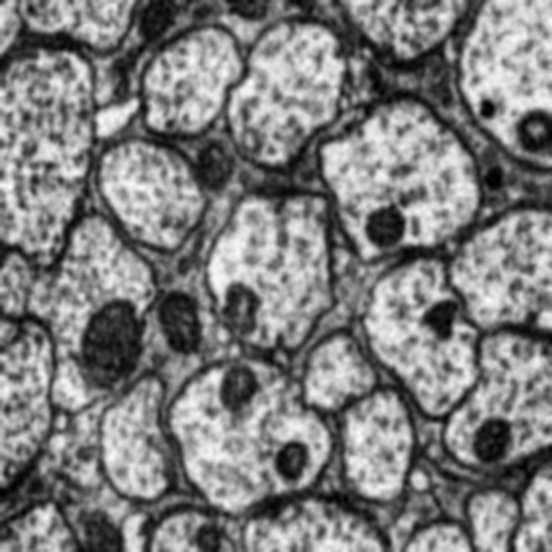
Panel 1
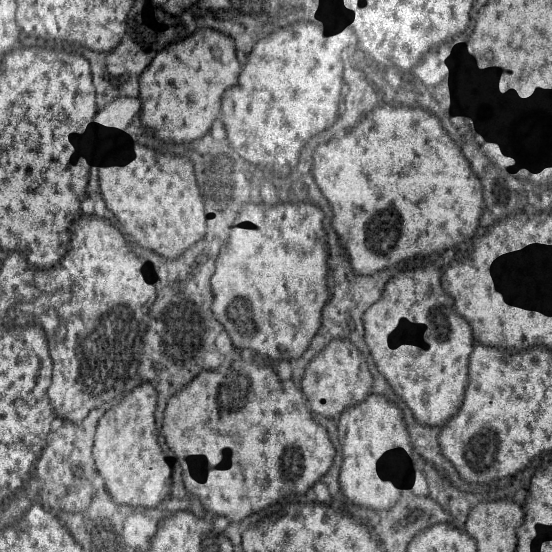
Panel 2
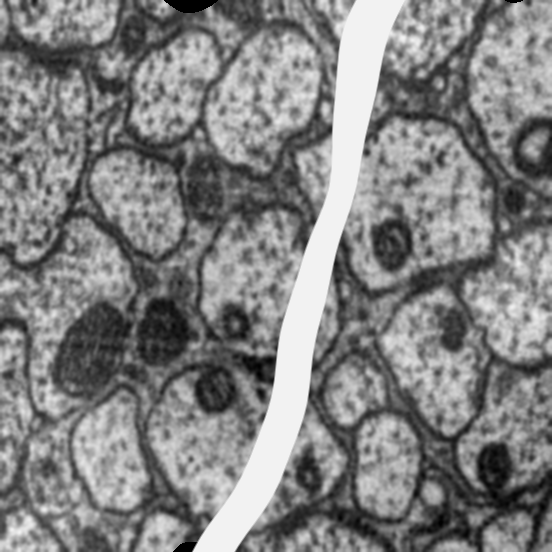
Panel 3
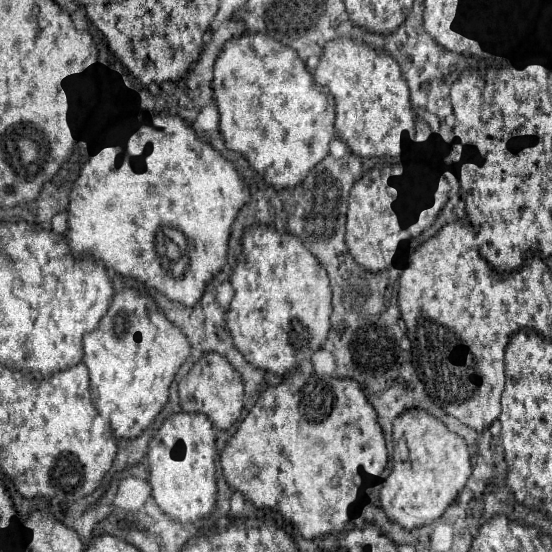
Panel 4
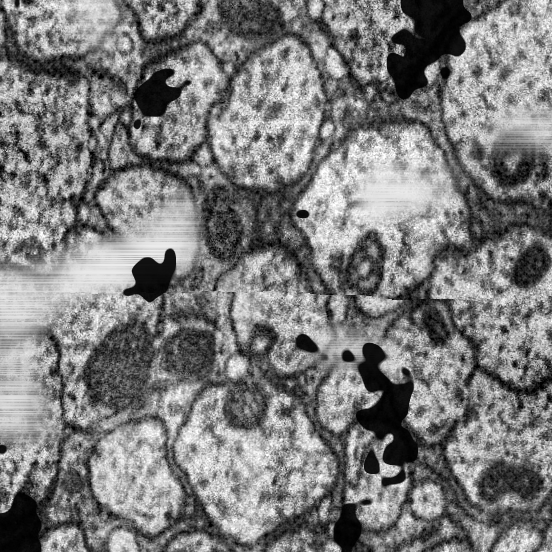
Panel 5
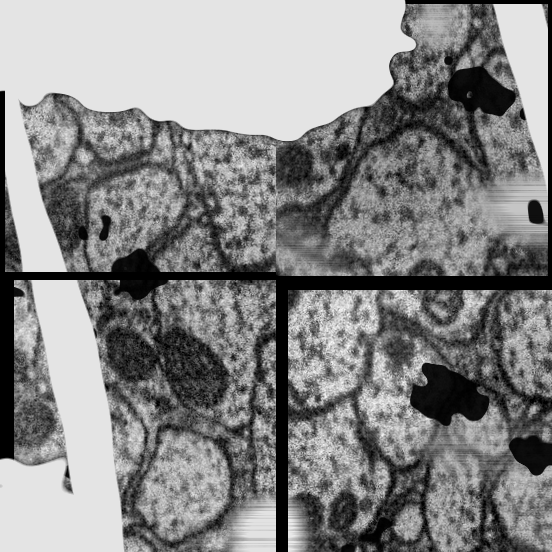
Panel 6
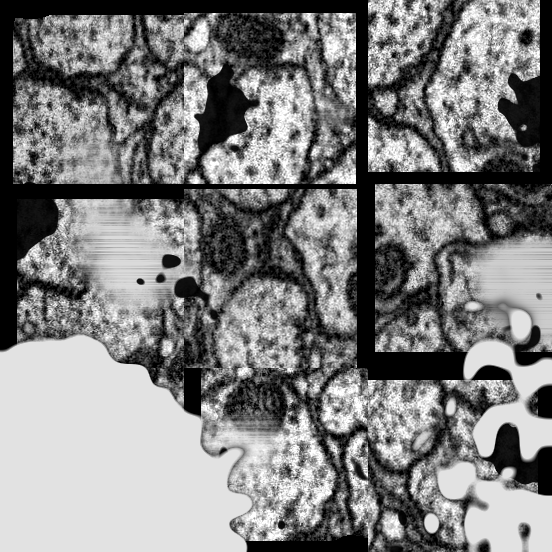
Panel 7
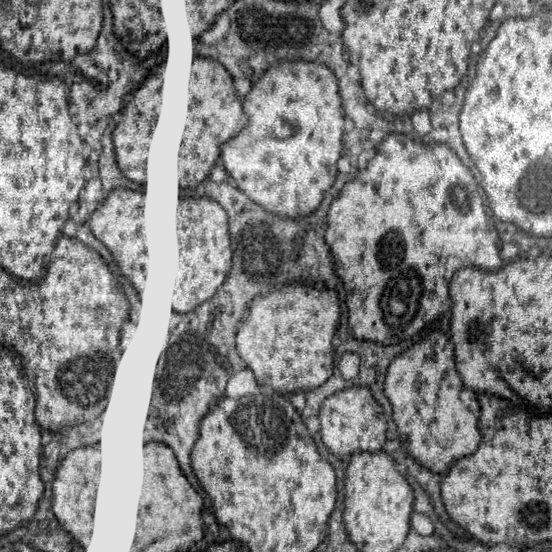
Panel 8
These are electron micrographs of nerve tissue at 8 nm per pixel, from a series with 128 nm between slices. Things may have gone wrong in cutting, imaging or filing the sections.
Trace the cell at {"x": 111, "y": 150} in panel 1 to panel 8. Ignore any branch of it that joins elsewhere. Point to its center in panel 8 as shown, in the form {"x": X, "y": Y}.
{"x": 184, "y": 239}

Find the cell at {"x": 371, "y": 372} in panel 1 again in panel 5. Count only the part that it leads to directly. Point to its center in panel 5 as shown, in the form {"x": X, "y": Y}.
{"x": 350, "y": 393}

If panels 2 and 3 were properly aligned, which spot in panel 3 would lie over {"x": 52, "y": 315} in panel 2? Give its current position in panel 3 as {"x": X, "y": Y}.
{"x": 35, "y": 309}

